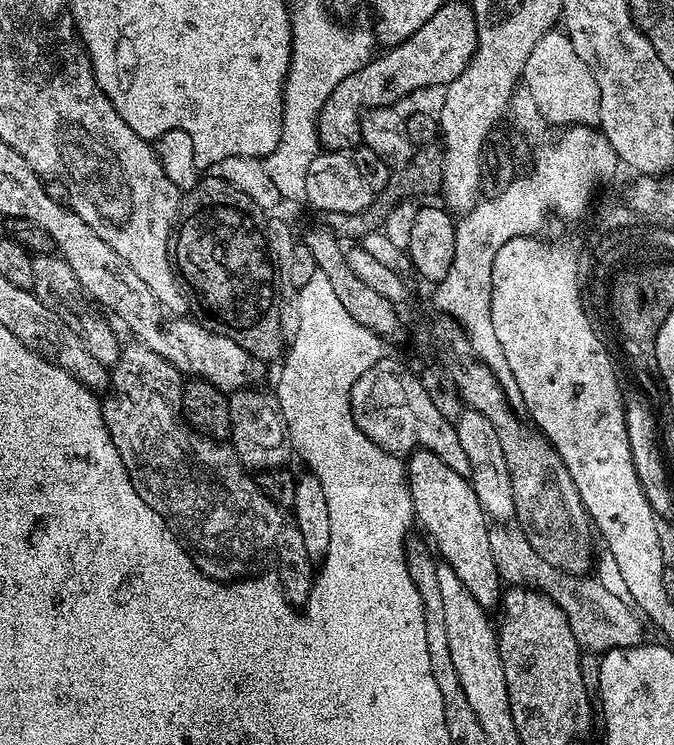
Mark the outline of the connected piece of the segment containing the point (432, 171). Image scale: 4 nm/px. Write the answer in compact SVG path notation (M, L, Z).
M439 143L427 144L420 148L406 167L397 168L389 175L386 186L381 192L373 195L370 206L366 206L366 210L355 212L354 214L331 214L330 229L333 235L341 242L360 242L363 241L366 234L374 234L381 231L386 218L390 218L390 210L394 210L394 206L398 206L404 200L421 198L420 196L426 194L433 193L435 195L439 191L442 168L443 155Z

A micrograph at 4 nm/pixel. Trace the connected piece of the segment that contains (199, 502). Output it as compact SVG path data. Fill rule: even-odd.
M125 343L120 356L110 368L110 387L102 400L106 430L122 458L138 498L150 506L176 535L188 556L211 580L231 582L241 579L244 567L259 552L276 552L280 563L278 579L284 595L293 606L303 606L308 600L314 579L314 564L306 554L306 542L300 532L294 531L285 509L270 502L256 485L253 473L236 457L236 451L227 443L196 432L184 419L181 410L185 377L162 354L154 354L145 344ZM288 535L292 540L287 540Z

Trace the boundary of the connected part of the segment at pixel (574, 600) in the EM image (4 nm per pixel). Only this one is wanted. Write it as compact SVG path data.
M500 522L489 527L488 533L490 550L494 550L494 566L498 566L501 581L508 586L537 588L550 597L566 616L566 622L570 622L570 630L585 653L603 654L612 648L632 648L645 639L641 617L619 591L611 592L606 585L588 580L592 578L575 576L550 566L550 562L542 558L534 546L530 546L523 528L519 526Z

